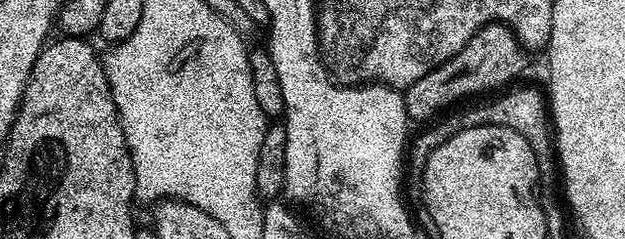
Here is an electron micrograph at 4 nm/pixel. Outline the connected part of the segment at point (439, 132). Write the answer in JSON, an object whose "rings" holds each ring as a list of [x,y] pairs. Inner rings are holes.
{"rings":[[[530,85],[524,86],[523,89],[514,88],[518,87],[510,87],[497,95],[491,96],[494,97],[491,101],[479,100],[477,103],[455,108],[453,111],[431,120],[425,127],[419,128],[422,130],[415,137],[413,134],[412,140],[408,145],[409,172],[411,169],[414,175],[421,174],[423,167],[426,166],[428,155],[432,155],[432,151],[436,151],[436,147],[440,147],[440,143],[447,141],[452,134],[468,127],[495,125],[496,127],[512,127],[512,131],[516,131],[516,135],[524,135],[524,139],[528,139],[528,147],[532,147],[532,151],[536,155],[538,176],[543,182],[550,181],[553,177],[556,177],[560,165],[556,160],[556,145],[552,140],[552,125],[548,120],[547,98],[544,96],[543,90],[541,93],[540,90],[533,89]]]}

